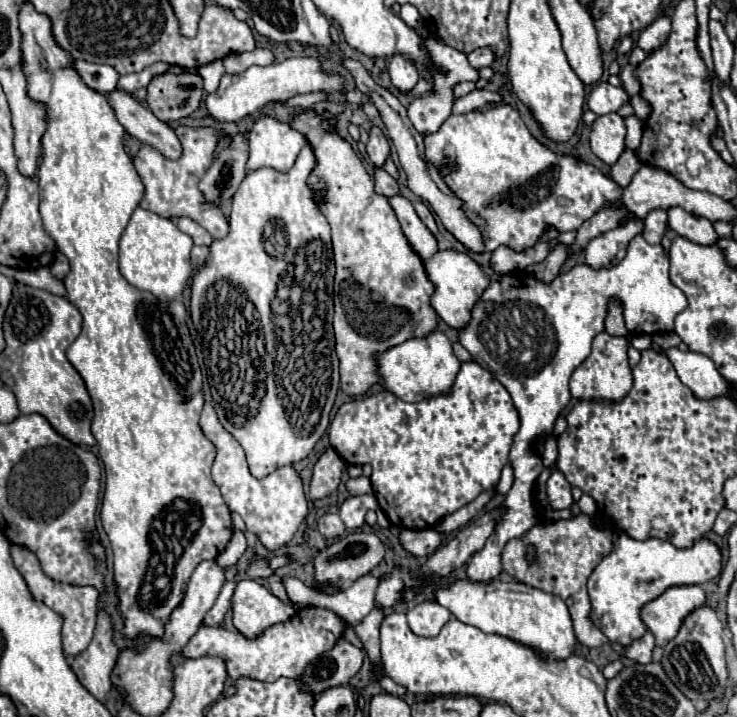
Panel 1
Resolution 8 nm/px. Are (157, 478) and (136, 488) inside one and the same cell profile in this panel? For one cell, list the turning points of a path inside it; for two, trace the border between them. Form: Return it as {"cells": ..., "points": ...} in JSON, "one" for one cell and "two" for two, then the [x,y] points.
{"cells":"one","points":[[148,472]]}

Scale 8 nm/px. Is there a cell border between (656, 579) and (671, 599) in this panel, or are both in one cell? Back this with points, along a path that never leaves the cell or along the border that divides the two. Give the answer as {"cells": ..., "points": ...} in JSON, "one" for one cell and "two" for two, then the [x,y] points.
{"cells":"two","points":[[643,608],[647,603],[651,603],[651,601],[663,595],[671,587],[695,585]]}

